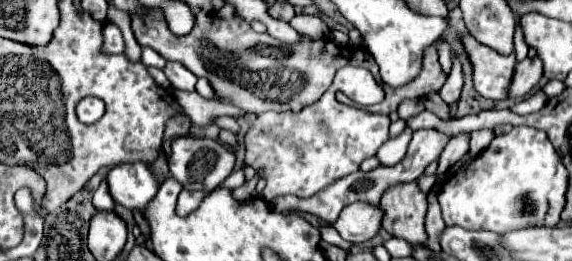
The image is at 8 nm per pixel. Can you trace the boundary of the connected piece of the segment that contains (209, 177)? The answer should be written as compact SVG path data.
M177 138L171 144L169 172L187 190L205 190L205 192L209 192L209 190L217 188L233 172L233 166L235 166L235 152L231 148L225 148L219 140Z

